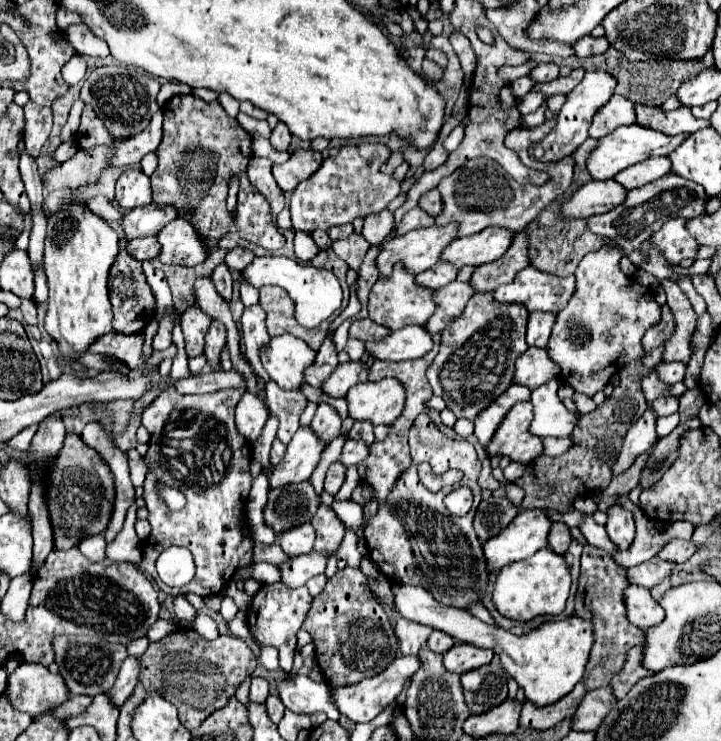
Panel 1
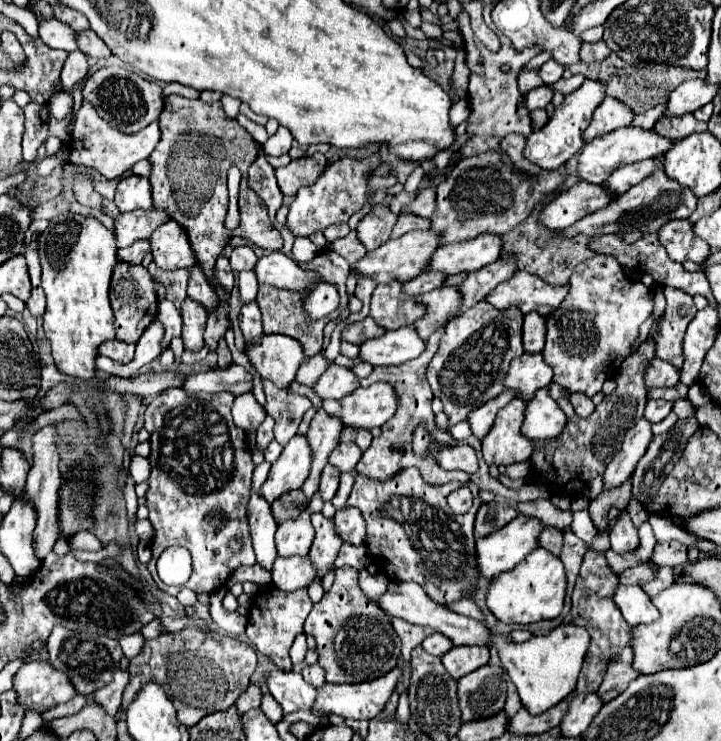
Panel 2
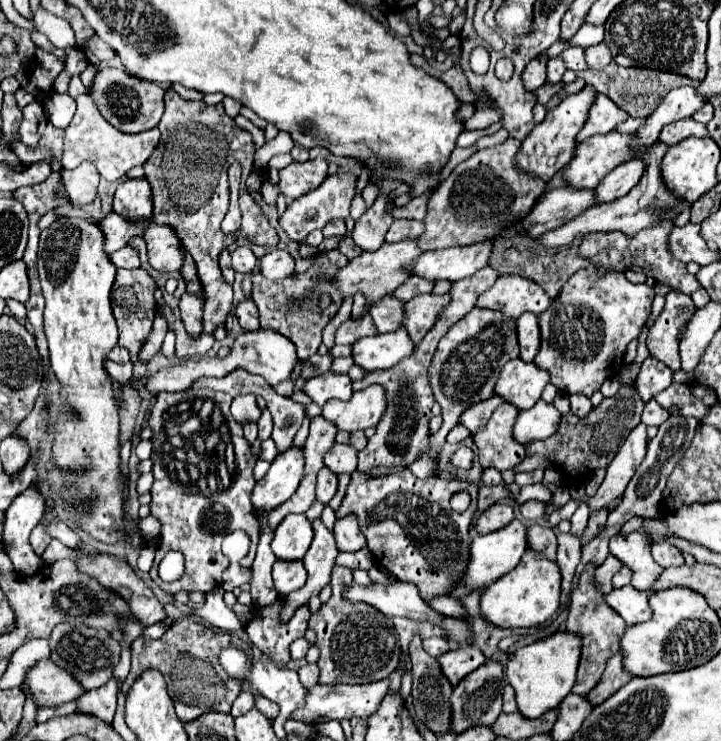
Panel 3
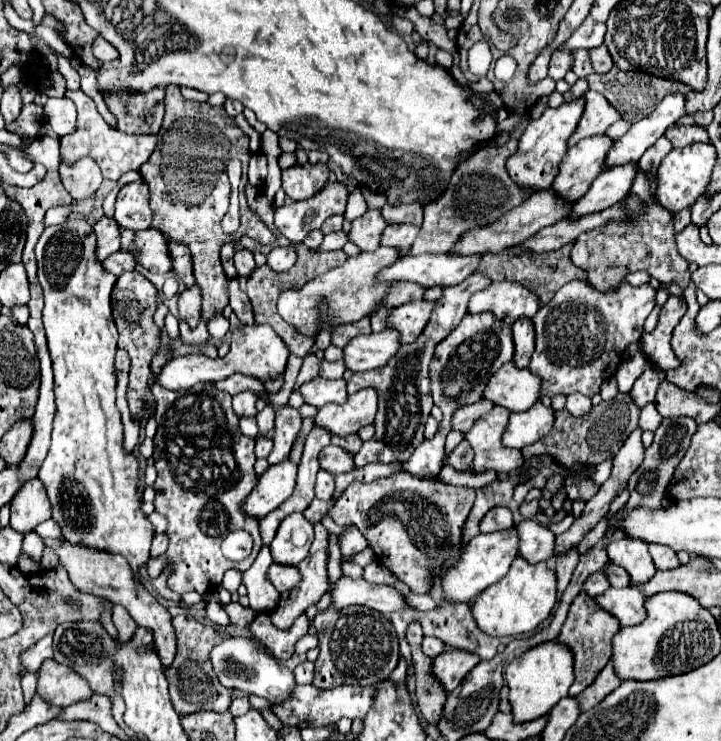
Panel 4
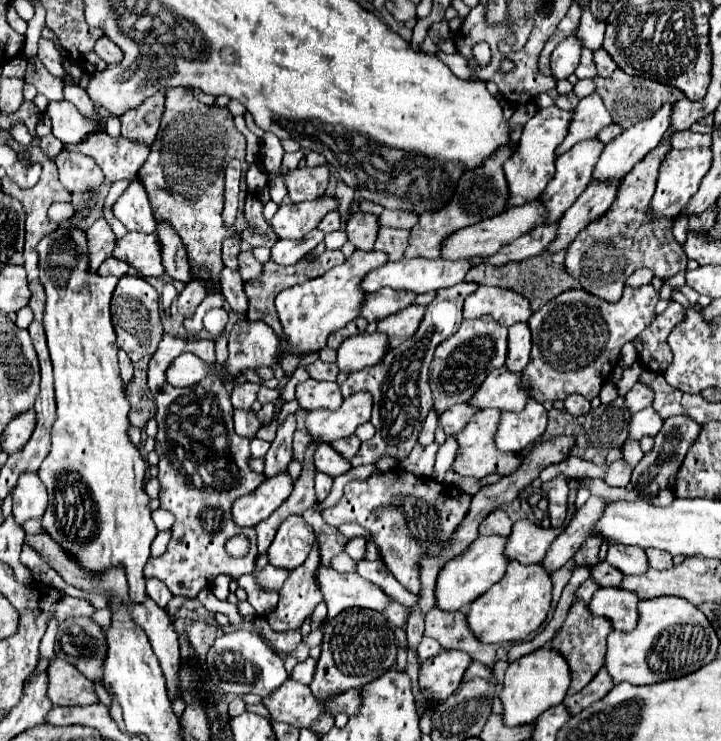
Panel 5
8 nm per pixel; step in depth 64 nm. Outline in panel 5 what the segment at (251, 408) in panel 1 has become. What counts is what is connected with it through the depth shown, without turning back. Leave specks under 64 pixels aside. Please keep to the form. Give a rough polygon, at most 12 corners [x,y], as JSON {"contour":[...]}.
{"contour":[[260,384],[234,386],[232,406],[250,410]]}

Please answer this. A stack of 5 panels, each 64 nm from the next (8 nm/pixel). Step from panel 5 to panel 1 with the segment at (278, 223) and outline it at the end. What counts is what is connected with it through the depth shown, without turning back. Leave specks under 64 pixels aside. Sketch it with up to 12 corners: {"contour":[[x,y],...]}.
{"contour":[[384,144],[344,146],[298,184],[292,228],[380,212],[400,182]]}

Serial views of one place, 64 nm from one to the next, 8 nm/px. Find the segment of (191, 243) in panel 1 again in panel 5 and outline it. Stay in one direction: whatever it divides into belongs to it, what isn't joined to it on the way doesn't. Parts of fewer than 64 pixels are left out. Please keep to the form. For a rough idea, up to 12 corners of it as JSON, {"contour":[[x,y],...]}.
{"contour":[[128,232],[112,256],[140,276],[164,274],[154,234]]}

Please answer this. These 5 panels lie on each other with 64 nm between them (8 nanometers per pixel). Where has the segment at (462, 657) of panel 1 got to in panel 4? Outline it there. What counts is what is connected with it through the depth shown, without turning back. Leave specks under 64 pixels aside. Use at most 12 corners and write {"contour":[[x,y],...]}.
{"contour":[[448,650],[432,660],[432,676],[450,694],[478,656]]}

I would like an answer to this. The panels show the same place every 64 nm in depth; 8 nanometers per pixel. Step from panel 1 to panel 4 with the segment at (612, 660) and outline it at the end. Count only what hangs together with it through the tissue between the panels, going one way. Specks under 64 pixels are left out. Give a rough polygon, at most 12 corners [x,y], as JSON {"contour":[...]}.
{"contour":[[580,592],[556,642],[574,656],[570,696],[610,660],[618,620]]}

